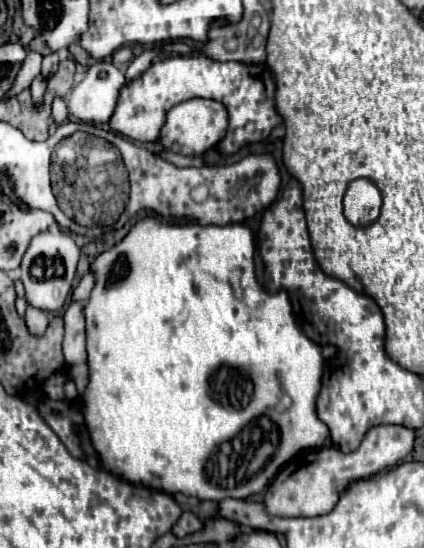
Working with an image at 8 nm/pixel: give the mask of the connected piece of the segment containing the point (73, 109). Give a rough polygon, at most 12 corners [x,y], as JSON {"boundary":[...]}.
{"boundary":[[111,61],[91,65],[71,91],[69,113],[107,123],[125,75]]}

